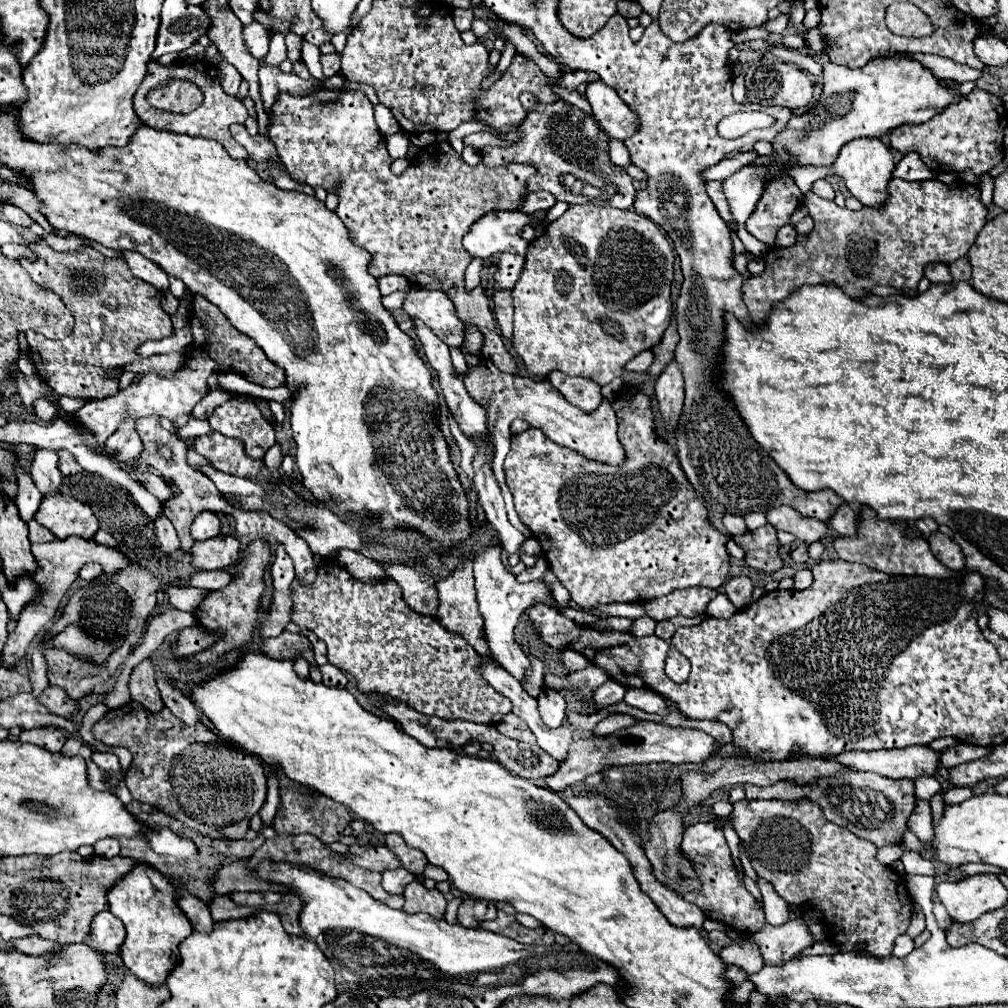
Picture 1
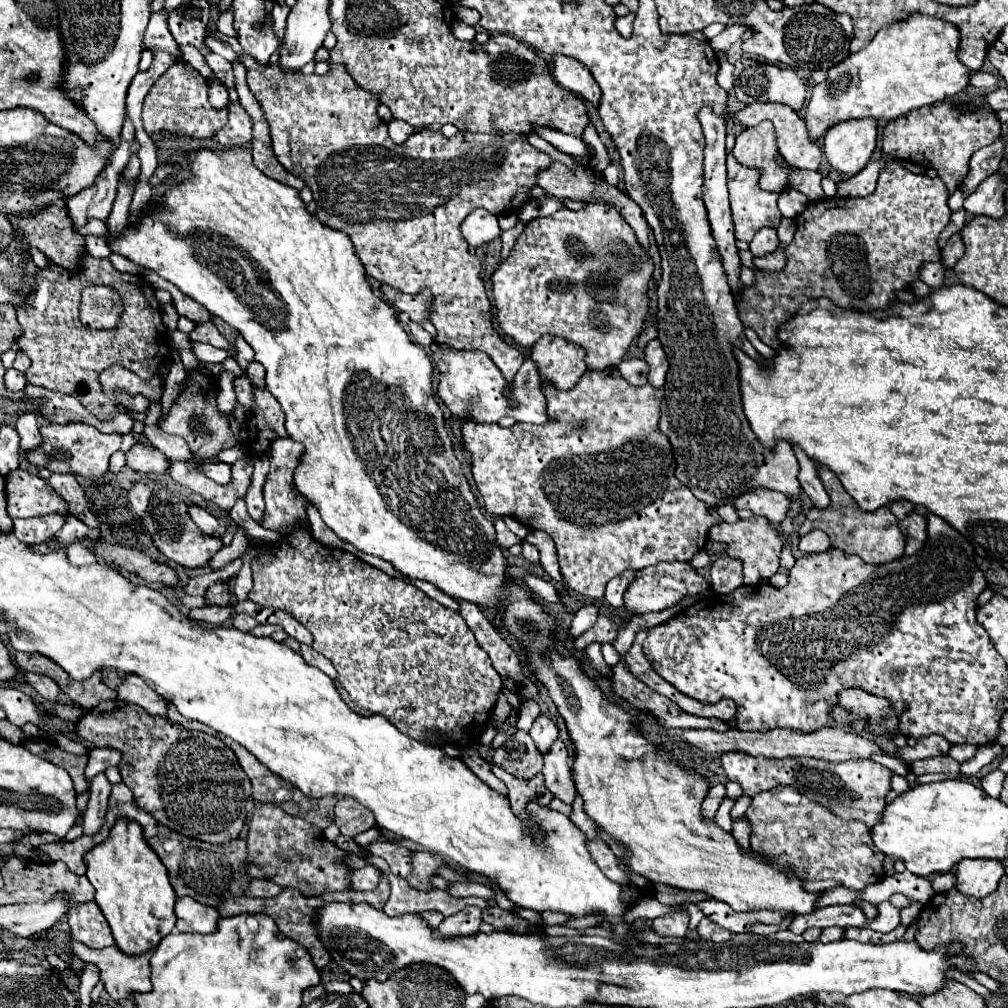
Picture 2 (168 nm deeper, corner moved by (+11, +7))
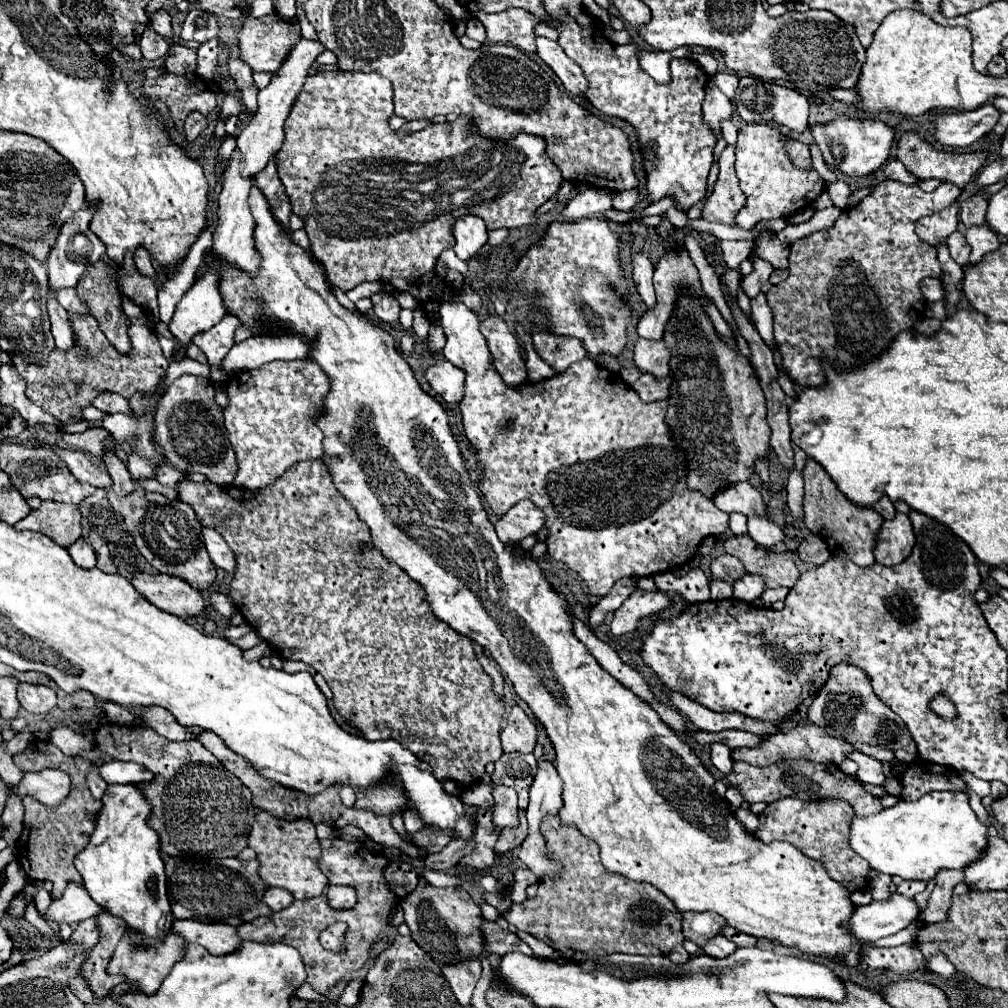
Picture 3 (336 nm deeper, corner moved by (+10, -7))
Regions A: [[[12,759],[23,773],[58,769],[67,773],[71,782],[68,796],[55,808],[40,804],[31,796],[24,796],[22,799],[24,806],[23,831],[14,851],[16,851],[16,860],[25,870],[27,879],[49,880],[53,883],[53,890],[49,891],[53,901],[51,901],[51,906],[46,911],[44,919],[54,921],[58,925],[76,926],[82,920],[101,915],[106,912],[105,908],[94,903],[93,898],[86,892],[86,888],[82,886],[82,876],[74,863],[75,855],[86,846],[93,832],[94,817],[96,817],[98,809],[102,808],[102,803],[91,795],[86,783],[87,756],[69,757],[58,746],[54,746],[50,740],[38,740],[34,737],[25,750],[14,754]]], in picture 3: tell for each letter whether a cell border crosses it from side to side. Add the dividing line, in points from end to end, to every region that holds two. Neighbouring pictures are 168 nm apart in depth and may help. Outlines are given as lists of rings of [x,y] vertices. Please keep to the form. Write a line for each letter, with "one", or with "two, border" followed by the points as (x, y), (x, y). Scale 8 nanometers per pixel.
A: two, border (81, 884), (71, 880), (59, 897), (53, 899)

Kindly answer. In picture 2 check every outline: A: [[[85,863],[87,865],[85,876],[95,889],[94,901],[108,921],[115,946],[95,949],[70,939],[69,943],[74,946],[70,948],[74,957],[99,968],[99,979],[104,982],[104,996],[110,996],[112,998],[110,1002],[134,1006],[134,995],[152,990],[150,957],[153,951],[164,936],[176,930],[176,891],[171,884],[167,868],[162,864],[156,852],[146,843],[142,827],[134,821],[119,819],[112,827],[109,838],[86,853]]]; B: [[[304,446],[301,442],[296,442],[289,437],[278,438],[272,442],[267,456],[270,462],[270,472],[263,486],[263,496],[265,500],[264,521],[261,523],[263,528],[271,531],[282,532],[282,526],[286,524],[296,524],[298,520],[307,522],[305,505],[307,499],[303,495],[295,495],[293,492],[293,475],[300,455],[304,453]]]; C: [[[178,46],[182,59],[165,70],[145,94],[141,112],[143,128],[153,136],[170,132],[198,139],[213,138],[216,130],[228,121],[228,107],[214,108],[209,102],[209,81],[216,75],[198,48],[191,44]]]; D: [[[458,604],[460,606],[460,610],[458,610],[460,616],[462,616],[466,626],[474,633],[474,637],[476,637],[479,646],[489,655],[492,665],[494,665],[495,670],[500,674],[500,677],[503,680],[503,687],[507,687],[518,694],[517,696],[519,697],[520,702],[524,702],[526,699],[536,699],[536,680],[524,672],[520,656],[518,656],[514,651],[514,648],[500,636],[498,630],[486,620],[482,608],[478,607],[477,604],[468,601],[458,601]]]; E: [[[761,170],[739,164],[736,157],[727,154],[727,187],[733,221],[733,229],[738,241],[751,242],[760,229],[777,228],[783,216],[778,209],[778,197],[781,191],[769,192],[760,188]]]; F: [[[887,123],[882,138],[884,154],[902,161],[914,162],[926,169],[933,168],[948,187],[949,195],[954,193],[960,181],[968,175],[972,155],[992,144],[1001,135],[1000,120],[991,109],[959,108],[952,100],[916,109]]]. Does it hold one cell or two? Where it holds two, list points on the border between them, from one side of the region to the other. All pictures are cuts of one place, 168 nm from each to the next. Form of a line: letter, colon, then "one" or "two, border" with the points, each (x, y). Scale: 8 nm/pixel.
A: two, border (115, 946), (127, 955), (137, 955), (147, 950), (152, 951)
B: one
C: two, border (181, 59), (187, 61), (208, 81)
D: one
E: one
F: one

